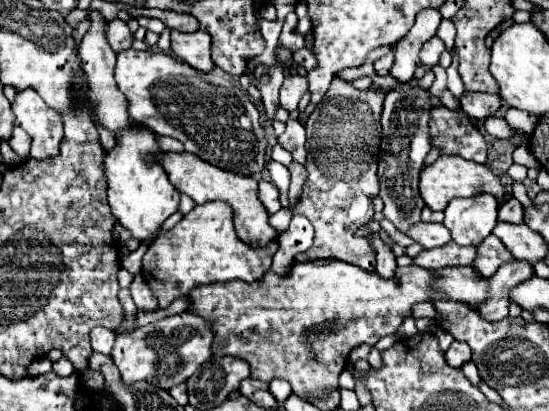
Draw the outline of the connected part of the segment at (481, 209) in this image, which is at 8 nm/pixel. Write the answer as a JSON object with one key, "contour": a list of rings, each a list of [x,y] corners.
{"contour":[[[473,194],[473,198],[453,198],[445,208],[443,224],[461,246],[479,246],[497,224],[499,202],[491,194]]]}

